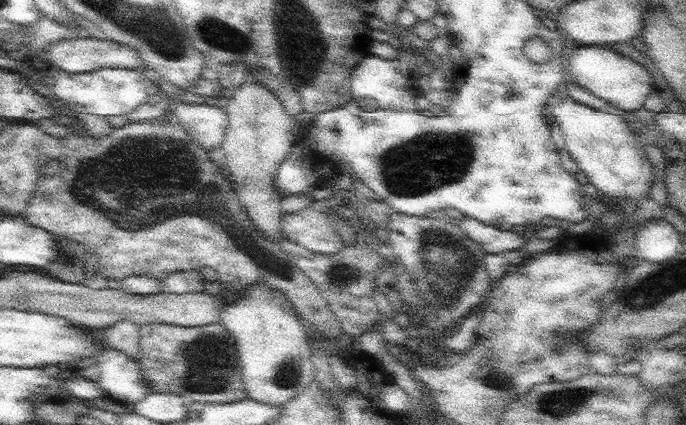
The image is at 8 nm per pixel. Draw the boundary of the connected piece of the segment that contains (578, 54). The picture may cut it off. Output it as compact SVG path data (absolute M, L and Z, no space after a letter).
M577 46L572 52L568 66L565 73L568 73L574 82L588 89L598 98L603 98L609 104L626 112L634 112L634 110L643 108L646 96L658 91L652 74L642 64L634 62L630 58L620 58L618 52L607 47Z

